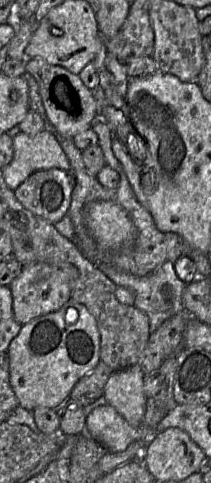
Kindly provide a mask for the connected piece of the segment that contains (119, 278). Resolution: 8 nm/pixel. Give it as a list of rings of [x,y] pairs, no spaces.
[[[166,261],[151,274],[142,277],[124,272],[106,263],[93,264],[113,281],[116,286],[125,287],[134,295],[134,306],[143,311],[149,318],[151,334],[154,333],[164,321],[185,310],[182,297],[187,284],[177,276],[172,261]]]

